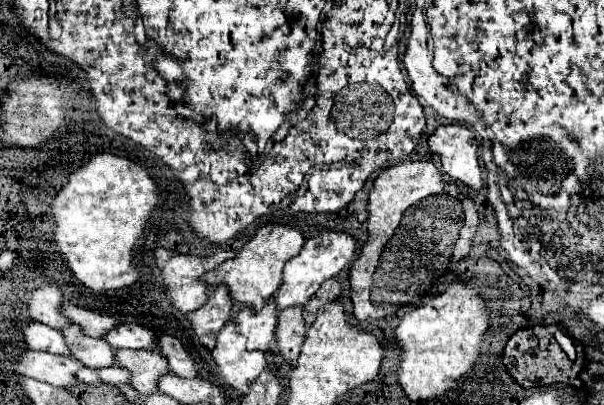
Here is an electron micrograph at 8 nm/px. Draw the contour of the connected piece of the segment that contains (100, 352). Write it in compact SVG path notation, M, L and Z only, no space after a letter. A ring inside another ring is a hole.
M70 324L68 328L64 328L60 332L66 340L70 356L74 356L74 360L80 360L86 368L106 368L106 366L114 364L112 348L102 338L98 340L98 338L80 334L82 330L76 324Z

